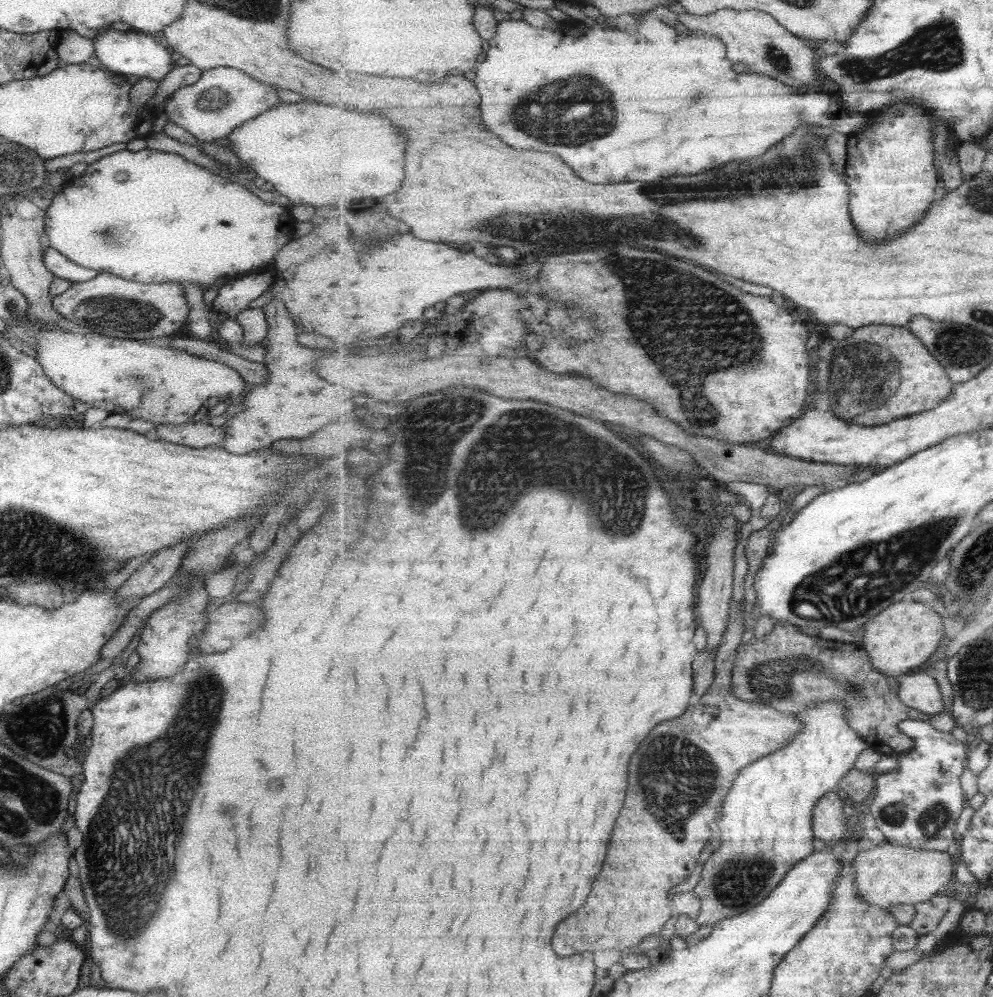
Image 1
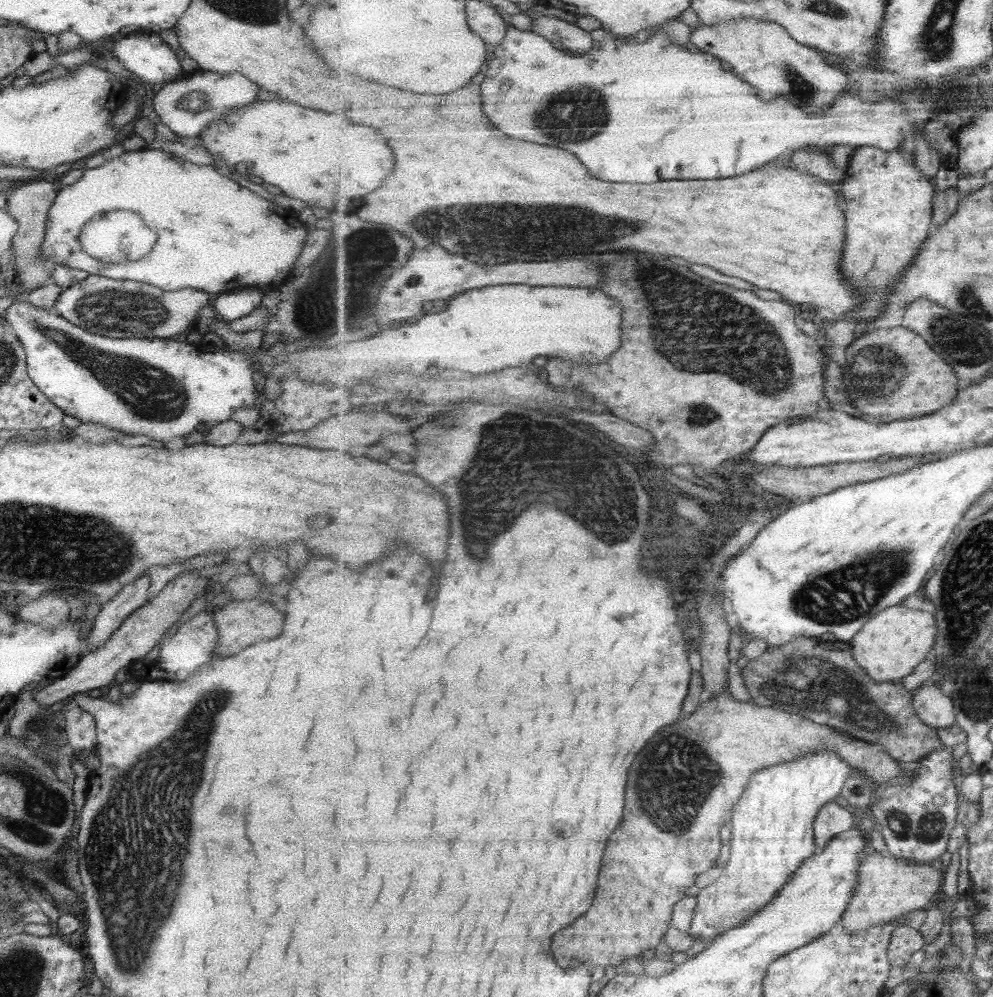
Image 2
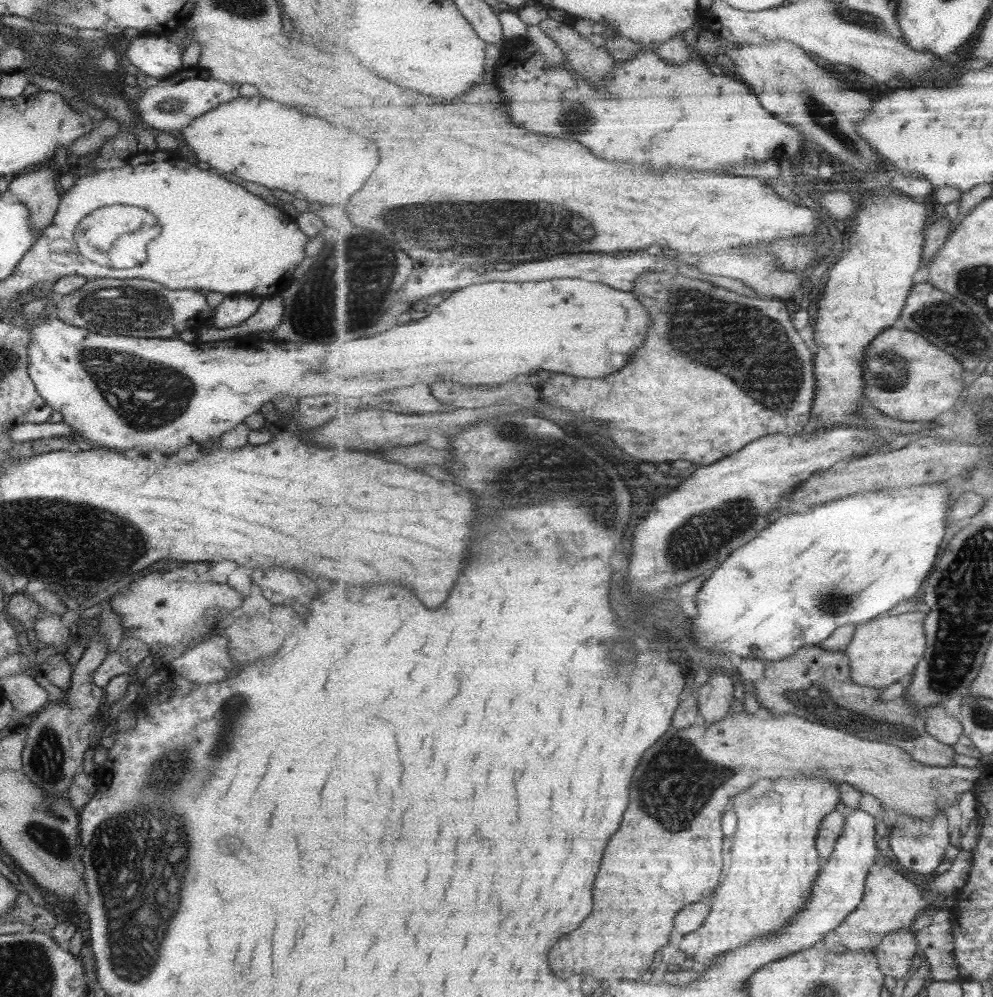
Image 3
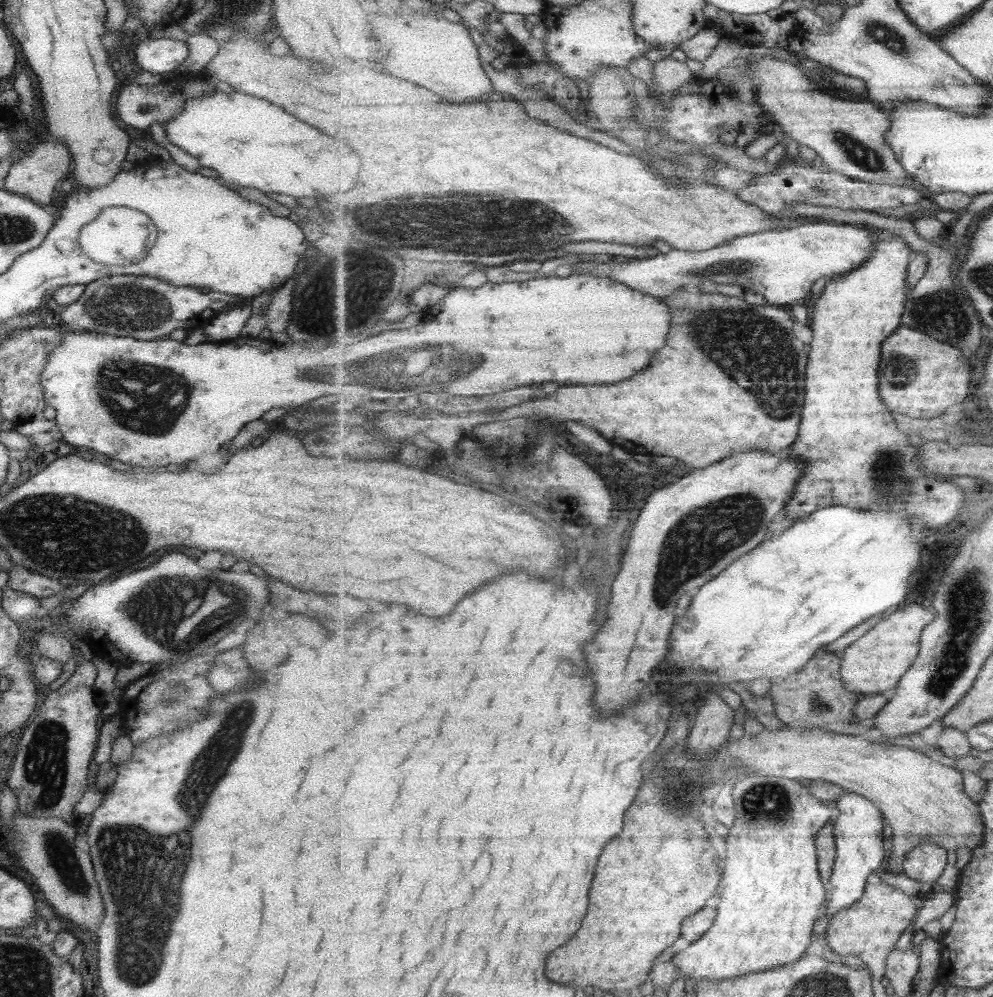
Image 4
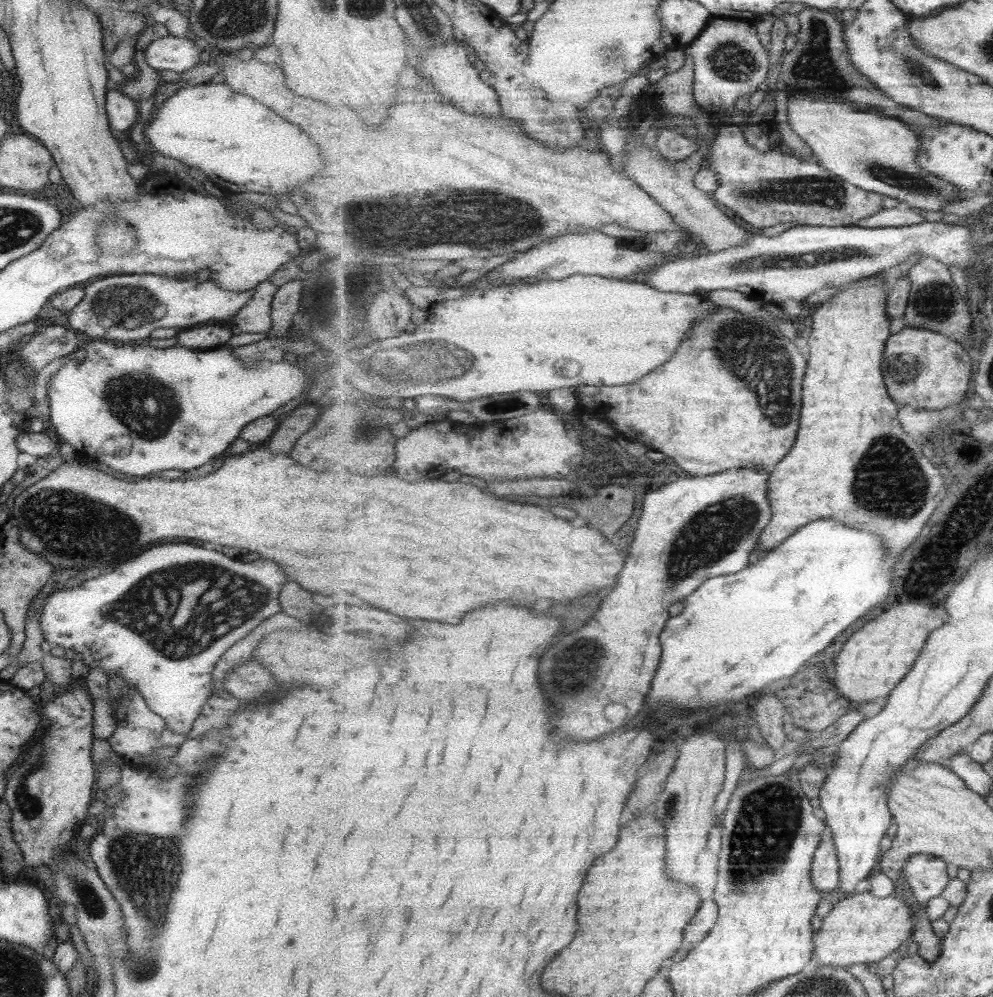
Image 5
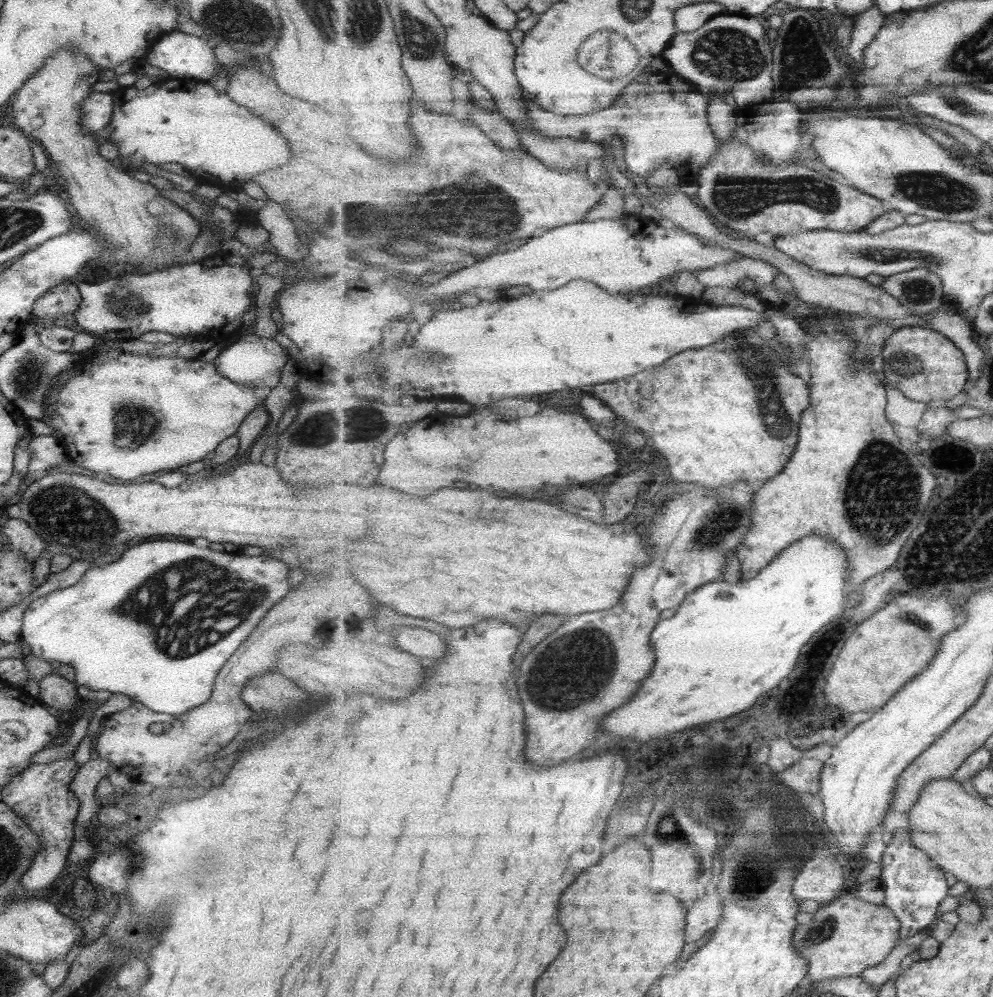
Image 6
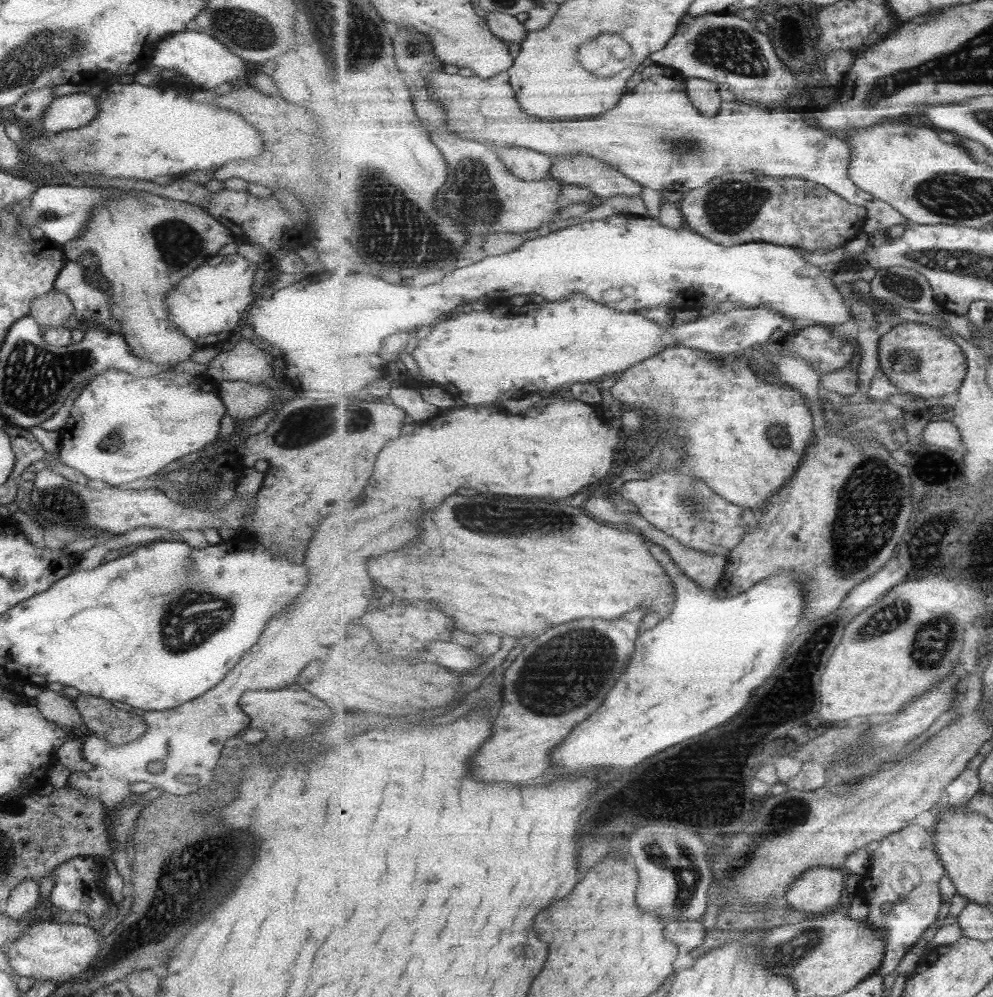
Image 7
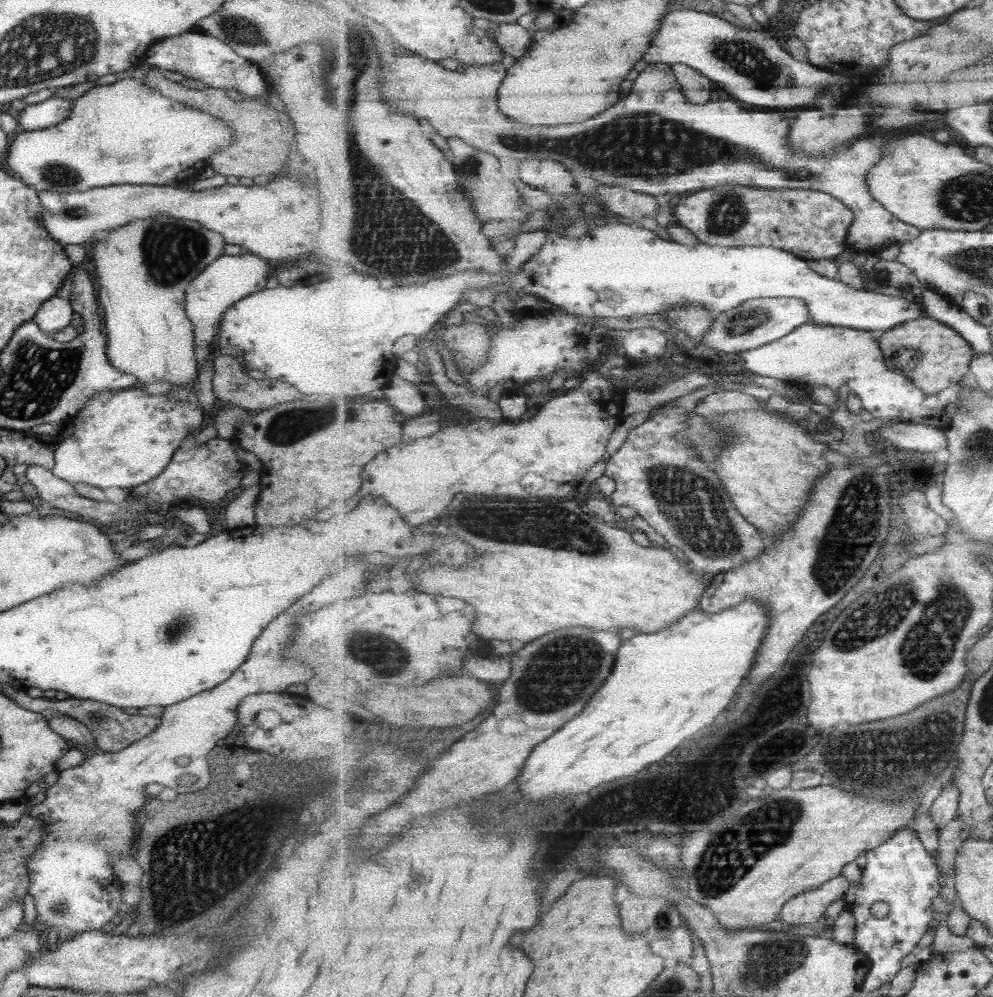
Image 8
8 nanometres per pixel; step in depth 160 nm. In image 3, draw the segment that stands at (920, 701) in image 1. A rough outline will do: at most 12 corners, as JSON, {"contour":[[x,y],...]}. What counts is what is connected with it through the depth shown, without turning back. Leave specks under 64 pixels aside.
{"contour":[[945,705],[923,711],[926,729],[952,747],[964,735],[959,715]]}

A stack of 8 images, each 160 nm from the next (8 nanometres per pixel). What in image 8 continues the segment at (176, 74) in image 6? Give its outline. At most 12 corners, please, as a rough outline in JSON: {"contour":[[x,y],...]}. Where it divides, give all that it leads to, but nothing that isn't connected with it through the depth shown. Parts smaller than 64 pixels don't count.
{"contour":[[192,30],[143,61],[209,88],[264,100],[263,67]]}

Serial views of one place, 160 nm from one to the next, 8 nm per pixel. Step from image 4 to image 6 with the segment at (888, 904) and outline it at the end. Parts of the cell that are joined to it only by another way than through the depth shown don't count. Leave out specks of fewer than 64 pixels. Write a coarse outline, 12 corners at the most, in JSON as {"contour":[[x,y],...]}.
{"contour":[[844,892],[798,926],[813,981],[878,966],[901,938],[890,906]]}

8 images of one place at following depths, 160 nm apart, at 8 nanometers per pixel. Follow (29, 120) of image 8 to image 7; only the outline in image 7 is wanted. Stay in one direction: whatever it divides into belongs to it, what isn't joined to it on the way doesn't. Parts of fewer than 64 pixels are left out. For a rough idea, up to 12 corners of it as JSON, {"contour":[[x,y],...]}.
{"contour":[[87,93],[55,97],[42,112],[41,130],[86,125],[96,112]]}

